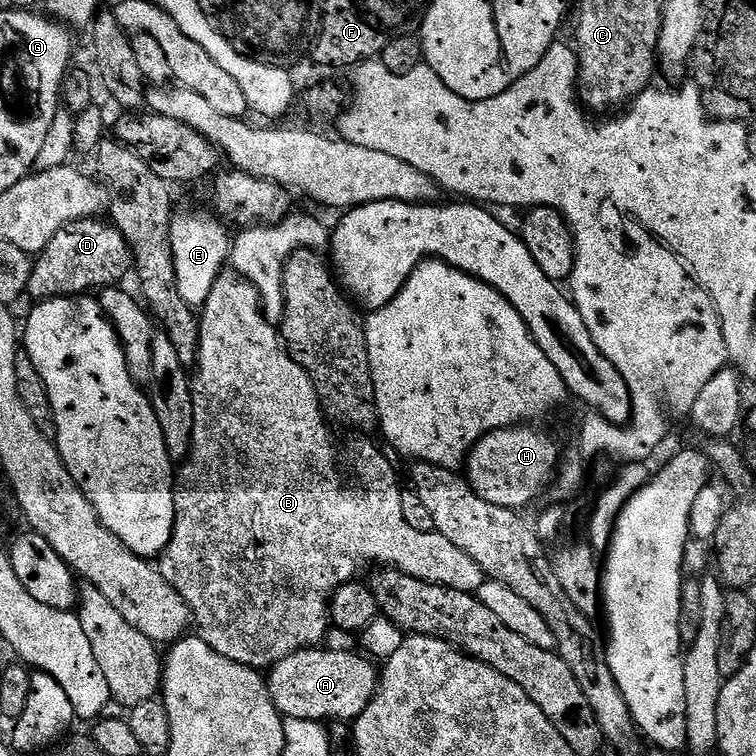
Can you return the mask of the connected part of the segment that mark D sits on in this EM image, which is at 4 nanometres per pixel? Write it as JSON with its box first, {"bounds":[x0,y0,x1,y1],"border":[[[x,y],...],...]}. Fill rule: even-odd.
{"bounds":[27,218,133,302],"border":[[[100,218],[75,220],[66,226],[62,226],[62,230],[58,230],[58,234],[54,234],[54,238],[50,238],[47,246],[35,257],[28,274],[27,295],[29,297],[33,296],[33,301],[36,302],[54,300],[65,290],[69,296],[82,296],[91,293],[93,291],[91,288],[103,290],[119,285],[121,283],[120,279],[127,272],[129,275],[133,268],[132,247],[125,242],[124,236],[116,229],[115,224],[111,222],[103,224]]]}

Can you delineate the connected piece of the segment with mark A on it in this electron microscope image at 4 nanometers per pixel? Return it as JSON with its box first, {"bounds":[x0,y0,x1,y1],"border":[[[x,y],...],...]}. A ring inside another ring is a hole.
{"bounds":[267,646,378,722],"border":[[[326,646],[303,648],[267,669],[268,690],[285,718],[321,722],[355,722],[378,691],[378,668],[355,651],[335,652]]]}

